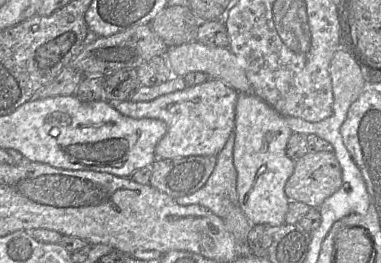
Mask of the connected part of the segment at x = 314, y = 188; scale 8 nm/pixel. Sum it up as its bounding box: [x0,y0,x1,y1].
[284,151,342,209]

